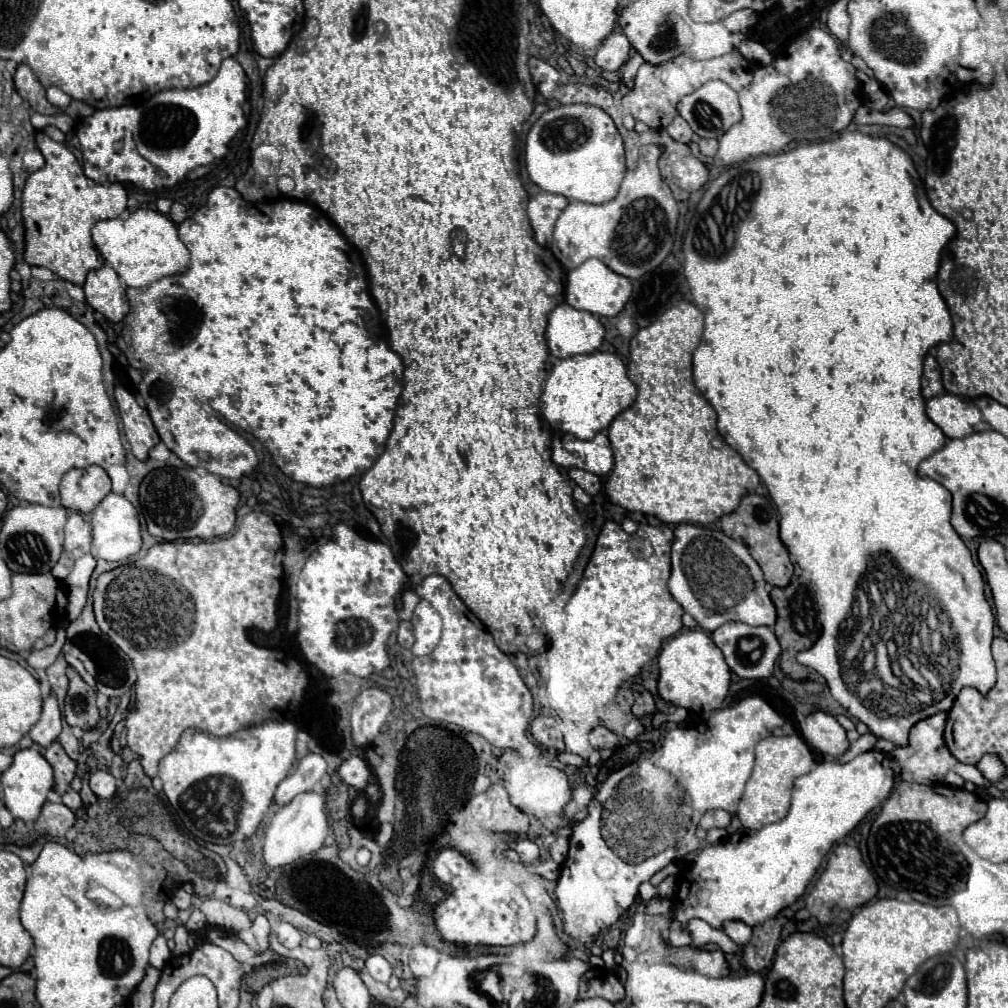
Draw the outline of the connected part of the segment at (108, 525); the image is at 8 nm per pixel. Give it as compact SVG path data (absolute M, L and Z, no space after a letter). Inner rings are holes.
M109 492L99 506L91 512L91 528L93 528L93 546L95 546L95 554L101 560L109 560L109 562L117 562L117 560L125 560L133 554L139 552L141 548L141 524L139 524L139 514L135 510L135 506L117 492Z

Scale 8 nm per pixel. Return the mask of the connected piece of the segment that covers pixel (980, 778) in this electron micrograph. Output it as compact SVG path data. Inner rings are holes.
M955 764L953 770L963 778L963 780L969 780L973 782L977 788L989 788L991 782L983 776L983 772L977 770L977 766L967 766L967 764Z

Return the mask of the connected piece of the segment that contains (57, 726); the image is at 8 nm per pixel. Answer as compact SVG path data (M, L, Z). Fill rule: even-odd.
M49 694L43 700L43 714L39 722L29 730L29 736L39 746L49 746L61 732L61 710L57 706L57 698Z

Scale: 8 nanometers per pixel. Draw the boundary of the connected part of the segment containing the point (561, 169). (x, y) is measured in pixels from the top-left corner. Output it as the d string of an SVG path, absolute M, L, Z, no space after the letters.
M569 104L547 110L529 130L525 142L524 160L529 178L545 192L561 194L567 200L579 200L589 204L603 204L617 196L619 184L625 174L625 148L611 116L599 106Z

